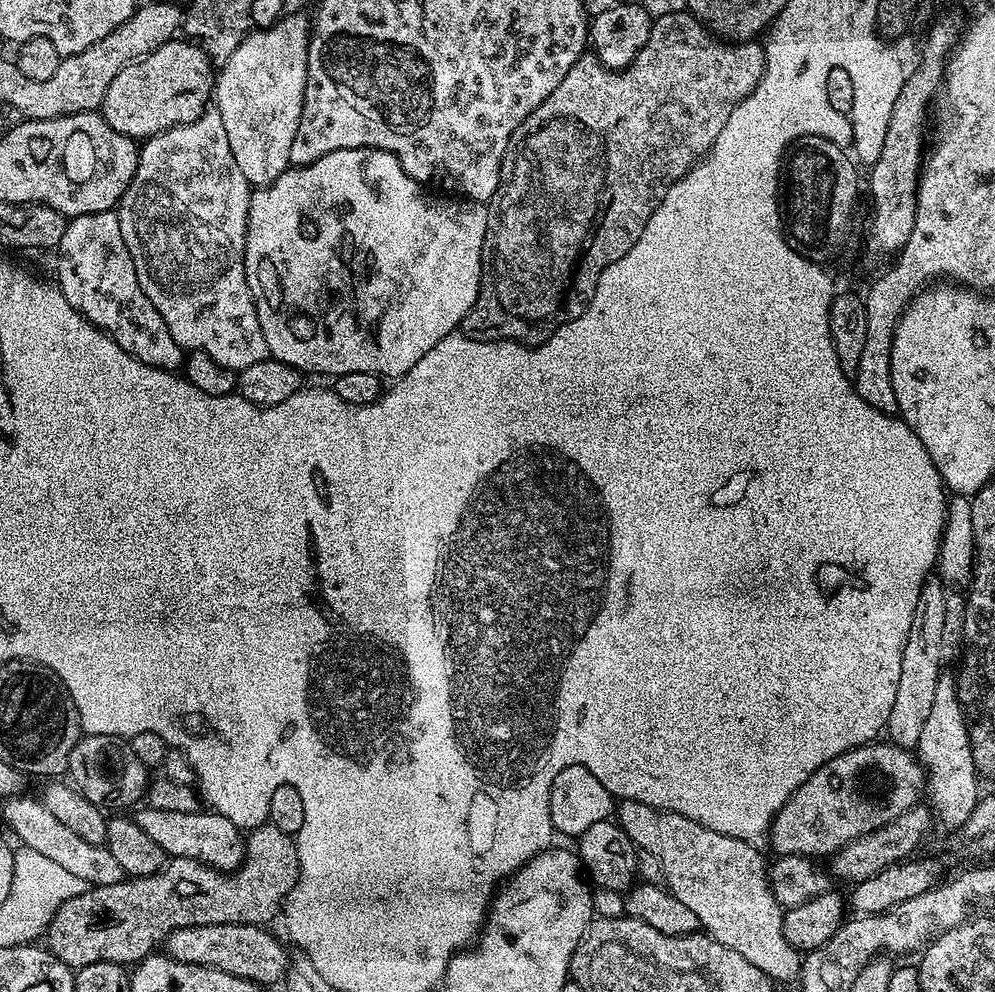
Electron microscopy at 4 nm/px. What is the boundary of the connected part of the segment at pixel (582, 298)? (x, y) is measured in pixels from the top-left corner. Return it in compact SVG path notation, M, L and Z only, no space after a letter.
M687 10L668 12L664 16L655 17L646 46L638 50L630 66L619 70L605 68L592 54L585 54L578 62L574 62L566 78L562 78L562 82L554 86L551 94L516 127L506 146L506 154L500 167L498 190L486 204L488 225L482 246L480 289L474 306L464 319L463 335L473 336L476 340L517 340L520 344L535 346L553 336L571 320L578 319L594 298L594 290L598 286L602 270L618 262L618 258L622 258L622 254L626 254L626 250L630 250L630 246L638 242L646 222L650 222L650 214L654 214L666 190L670 190L674 182L678 182L701 158L707 156L718 134L722 134L722 126L726 126L726 118L730 118L734 106L738 106L738 102L750 95L763 73L764 50L759 43L729 42L709 31Z

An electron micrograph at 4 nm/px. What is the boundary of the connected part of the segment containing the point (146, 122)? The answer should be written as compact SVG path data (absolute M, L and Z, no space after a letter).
M173 38L158 46L158 50L154 50L149 56L141 56L133 64L121 70L118 78L114 78L114 82L110 82L106 90L102 115L110 127L124 136L147 138L170 130L174 126L194 122L209 107L213 96L214 64L208 59L207 52L200 47L199 43L187 38Z

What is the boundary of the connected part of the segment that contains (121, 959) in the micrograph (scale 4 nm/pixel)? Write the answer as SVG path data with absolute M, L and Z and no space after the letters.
M263 822L257 826L251 833L246 836L244 845L244 862L235 871L220 871L212 868L209 864L204 864L201 860L191 860L190 858L182 858L181 856L169 859L163 868L159 868L154 874L149 876L134 876L125 878L120 884L116 885L98 885L89 887L88 891L78 894L78 898L70 898L66 902L62 902L62 906L54 914L54 918L48 924L46 933L46 947L49 952L53 952L64 965L73 970L79 970L90 966L94 962L110 962L121 966L135 966L144 961L147 956L153 955L157 951L158 944L163 945L167 941L168 936L174 930L182 930L190 926L206 926L207 924L259 924L261 926L271 925L271 920L281 915L284 899L290 894L290 890L294 890L294 886L300 877L300 863L298 862L298 850L296 849L295 839L291 835L278 830L278 827L272 823Z

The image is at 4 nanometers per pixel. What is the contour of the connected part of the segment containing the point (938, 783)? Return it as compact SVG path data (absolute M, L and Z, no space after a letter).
M942 672L934 690L934 699L930 704L929 717L922 726L921 737L914 752L921 765L926 769L926 800L931 811L952 830L970 818L978 799L976 792L976 763L969 740L969 725L966 714L957 697L956 679L953 673Z

